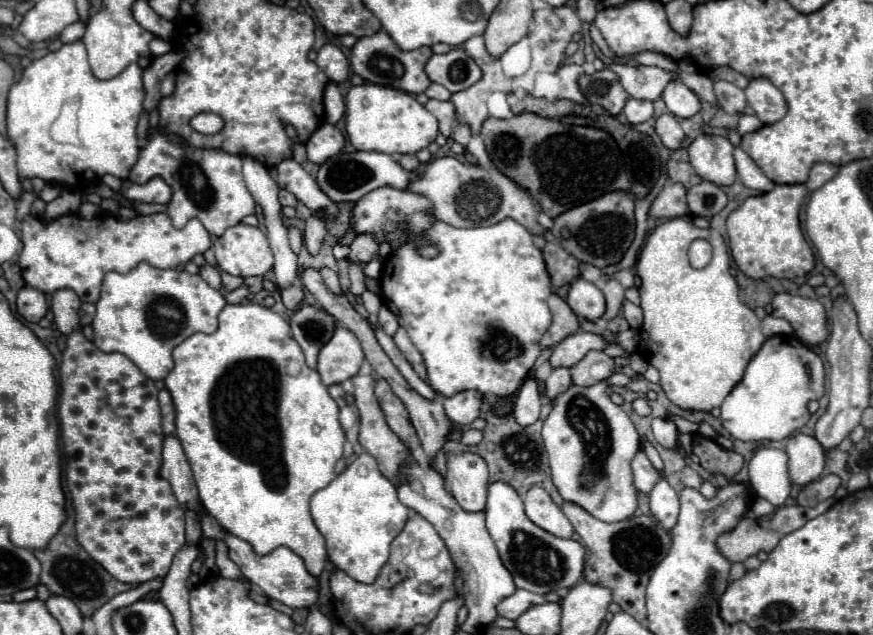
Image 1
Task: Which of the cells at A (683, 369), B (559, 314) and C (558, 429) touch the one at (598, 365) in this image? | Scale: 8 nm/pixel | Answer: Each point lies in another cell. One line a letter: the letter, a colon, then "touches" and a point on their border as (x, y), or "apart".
A: apart
B: apart
C: touches (585, 386)

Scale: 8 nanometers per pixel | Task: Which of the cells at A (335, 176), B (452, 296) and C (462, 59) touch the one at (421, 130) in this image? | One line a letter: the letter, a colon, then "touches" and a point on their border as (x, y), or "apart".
A: touches (376, 150)
B: apart
C: apart

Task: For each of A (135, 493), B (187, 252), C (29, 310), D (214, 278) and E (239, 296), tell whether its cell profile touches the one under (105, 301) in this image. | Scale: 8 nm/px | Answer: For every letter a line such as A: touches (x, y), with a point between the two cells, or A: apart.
A: touches (124, 356)
B: touches (131, 270)
C: apart
D: touches (208, 282)
E: touches (225, 298)

